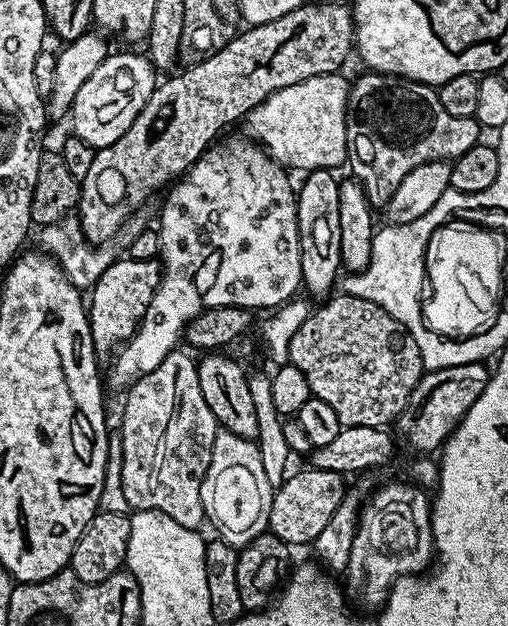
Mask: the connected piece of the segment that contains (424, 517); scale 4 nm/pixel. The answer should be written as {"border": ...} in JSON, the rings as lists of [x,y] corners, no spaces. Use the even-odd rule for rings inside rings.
{"border":[[[389,483],[379,488],[373,500],[364,504],[357,520],[357,532],[351,545],[349,568],[343,573],[343,583],[345,579],[348,598],[361,607],[380,608],[396,579],[404,575],[421,575],[434,562],[430,500],[422,488],[406,483]]]}

